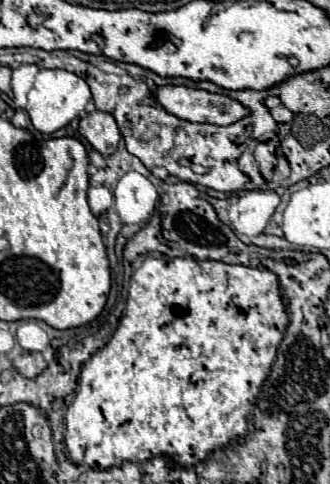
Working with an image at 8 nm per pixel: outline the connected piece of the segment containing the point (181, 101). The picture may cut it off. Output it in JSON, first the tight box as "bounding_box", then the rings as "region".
{"bounding_box":[155,87,249,125],"region":[[[157,87],[155,99],[175,117],[195,123],[231,125],[249,115],[249,109],[239,101],[187,87]]]}

